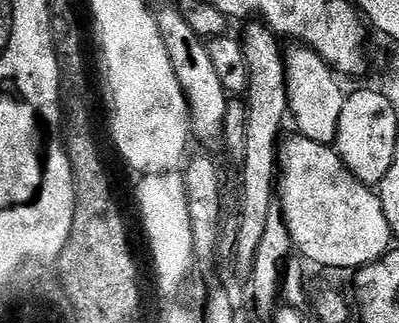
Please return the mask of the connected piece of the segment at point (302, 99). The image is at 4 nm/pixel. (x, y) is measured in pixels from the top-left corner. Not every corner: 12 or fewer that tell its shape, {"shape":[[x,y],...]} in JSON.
{"shape":[[312,50],[286,55],[290,121],[331,146],[345,89]]}

